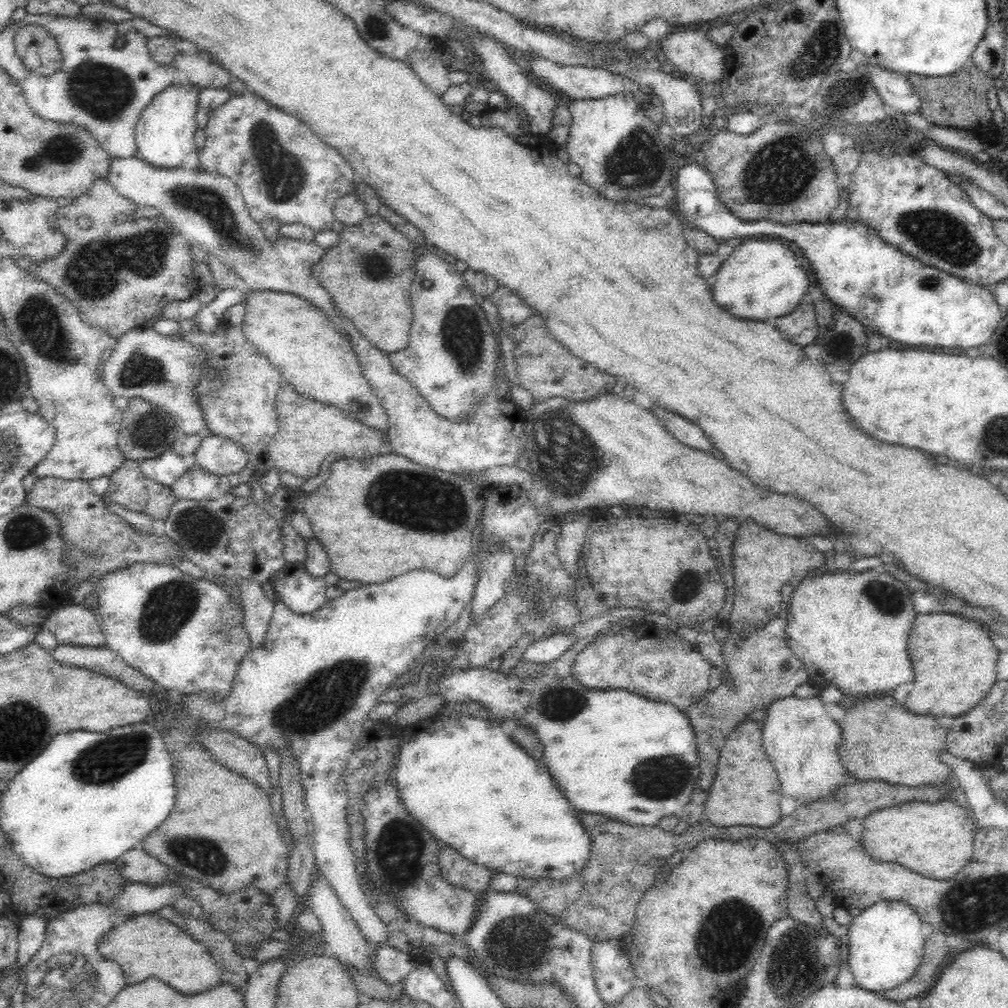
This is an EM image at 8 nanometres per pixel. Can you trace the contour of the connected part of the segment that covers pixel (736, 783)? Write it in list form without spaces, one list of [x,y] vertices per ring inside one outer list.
[[[748,717],[733,728],[720,751],[720,762],[708,800],[706,800],[705,818],[716,827],[747,825],[759,828],[771,828],[782,818],[780,800],[783,796],[774,765],[763,747],[762,722]]]

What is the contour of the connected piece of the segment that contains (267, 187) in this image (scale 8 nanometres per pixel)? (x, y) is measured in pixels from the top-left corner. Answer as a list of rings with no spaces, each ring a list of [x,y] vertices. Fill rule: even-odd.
[[[252,90],[231,95],[222,106],[208,112],[204,129],[205,144],[198,152],[196,170],[232,180],[246,201],[250,217],[260,226],[264,221],[278,221],[280,224],[300,223],[316,232],[332,230],[335,220],[333,208],[337,200],[355,192],[353,184],[357,178],[346,159],[332,146],[324,144],[297,116],[266,102]]]

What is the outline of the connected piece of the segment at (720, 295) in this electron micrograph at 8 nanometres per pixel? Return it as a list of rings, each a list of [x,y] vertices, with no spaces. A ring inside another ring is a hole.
[[[746,240],[722,263],[712,282],[712,294],[716,304],[726,312],[742,319],[773,322],[777,317],[792,312],[808,292],[808,275],[796,259],[796,253],[772,240]]]

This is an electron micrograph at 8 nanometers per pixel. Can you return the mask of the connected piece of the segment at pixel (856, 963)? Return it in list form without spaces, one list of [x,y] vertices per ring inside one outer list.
[[[882,900],[861,909],[849,924],[845,944],[849,948],[846,965],[854,975],[854,985],[880,994],[910,980],[926,952],[922,923],[918,913],[900,900]]]

